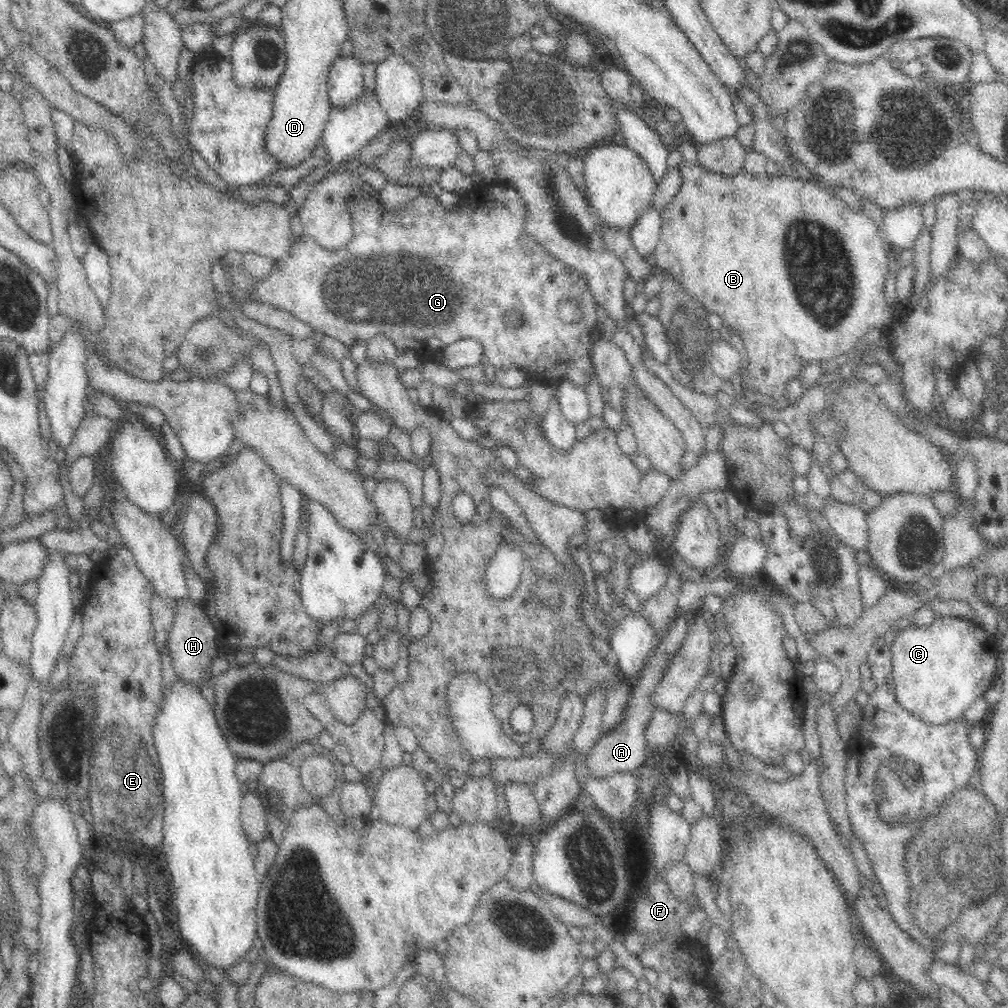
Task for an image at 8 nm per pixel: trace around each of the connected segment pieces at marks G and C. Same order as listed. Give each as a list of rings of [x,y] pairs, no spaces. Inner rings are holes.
[[[490,186],[486,190],[472,190],[470,194],[470,204],[462,204],[458,206],[455,204],[450,208],[442,207],[438,198],[432,195],[422,194],[415,198],[412,202],[403,205],[402,210],[390,209],[382,206],[379,197],[372,197],[365,194],[361,199],[356,199],[350,202],[353,233],[351,240],[346,246],[329,251],[322,248],[314,242],[314,239],[308,235],[293,235],[290,236],[290,252],[282,258],[278,258],[268,272],[268,276],[258,280],[252,288],[250,288],[250,299],[257,303],[264,304],[268,307],[284,310],[294,318],[304,321],[304,324],[313,328],[316,332],[321,333],[326,337],[332,337],[344,344],[352,345],[357,339],[370,340],[372,336],[376,336],[378,332],[383,332],[391,341],[394,342],[398,352],[413,351],[419,358],[425,361],[433,361],[440,357],[442,348],[446,348],[449,344],[455,343],[464,338],[473,338],[477,342],[481,342],[483,346],[483,357],[487,364],[490,364],[494,369],[506,370],[511,367],[524,369],[526,373],[534,372],[534,374],[544,374],[548,378],[559,378],[562,380],[570,380],[576,385],[584,385],[590,381],[591,376],[595,372],[593,363],[591,362],[590,348],[592,343],[599,338],[598,325],[600,322],[597,319],[599,312],[601,312],[598,302],[593,297],[590,290],[587,278],[580,274],[575,268],[569,264],[562,262],[559,258],[554,258],[549,250],[540,244],[529,232],[525,225],[525,218],[527,215],[527,204],[521,192],[511,186]],[[576,301],[579,303],[582,316],[573,322],[573,320],[564,320],[558,315],[558,308],[562,303],[571,303]],[[508,310],[519,310],[523,316],[523,325],[517,329],[514,327],[506,327],[502,320],[502,316]]]
[[[945,616],[945,617],[936,617],[934,618],[934,622],[929,624],[928,626],[917,627],[912,624],[911,627],[898,630],[897,637],[894,640],[890,641],[891,644],[891,669],[893,676],[893,683],[896,689],[896,698],[897,701],[910,712],[913,712],[916,716],[919,716],[922,720],[930,724],[952,724],[953,720],[960,719],[964,717],[964,712],[966,712],[967,708],[970,706],[972,702],[982,698],[984,693],[987,690],[990,690],[992,687],[992,682],[995,678],[998,677],[998,661],[1000,656],[1000,650],[997,646],[997,642],[995,640],[995,636],[993,633],[984,629],[978,622],[976,621],[968,621],[964,620],[960,617],[953,616]]]

